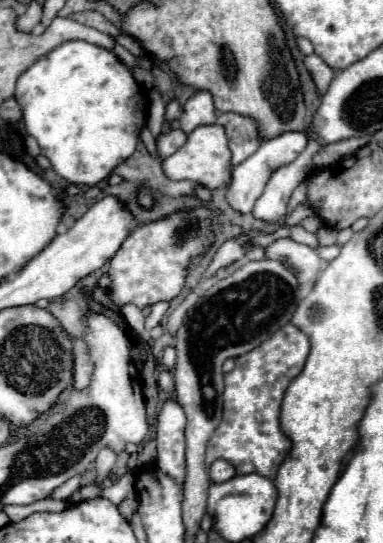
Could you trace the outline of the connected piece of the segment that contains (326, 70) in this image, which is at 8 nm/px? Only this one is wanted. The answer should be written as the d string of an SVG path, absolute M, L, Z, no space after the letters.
M316 54L306 56L304 58L304 66L310 70L310 74L312 74L312 78L314 78L316 88L320 90L320 94L324 94L326 88L328 88L328 84L330 84L330 80L334 78L332 68L320 56L316 56Z

